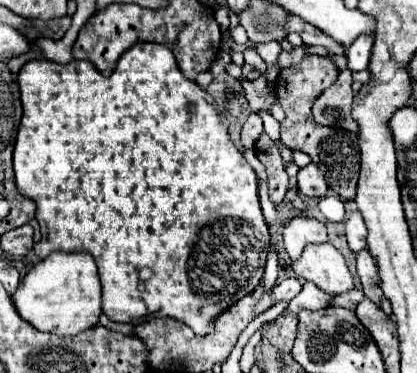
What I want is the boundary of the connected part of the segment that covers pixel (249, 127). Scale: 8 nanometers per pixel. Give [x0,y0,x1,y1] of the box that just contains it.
[241,114,263,150]

